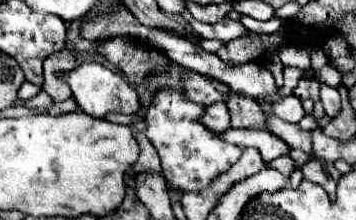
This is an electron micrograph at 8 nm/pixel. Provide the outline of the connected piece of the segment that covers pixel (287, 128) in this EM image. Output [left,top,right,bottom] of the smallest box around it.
[259,99,312,153]

